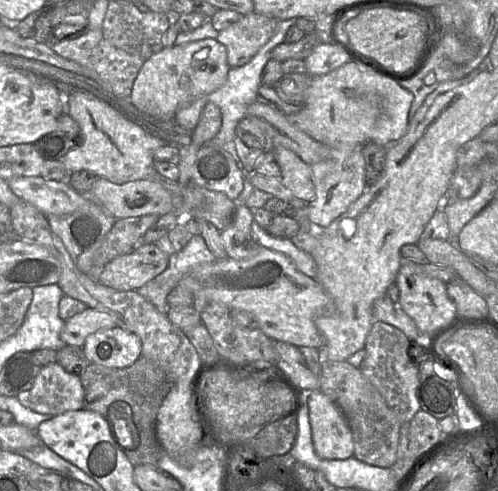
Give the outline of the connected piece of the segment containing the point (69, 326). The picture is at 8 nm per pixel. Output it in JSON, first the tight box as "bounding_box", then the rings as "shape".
{"bounding_box":[60,308,120,348],"shape":[[[86,308],[81,313],[64,321],[60,338],[66,345],[82,348],[88,335],[99,329],[108,329],[116,326],[120,326],[118,318],[110,312]]]}

